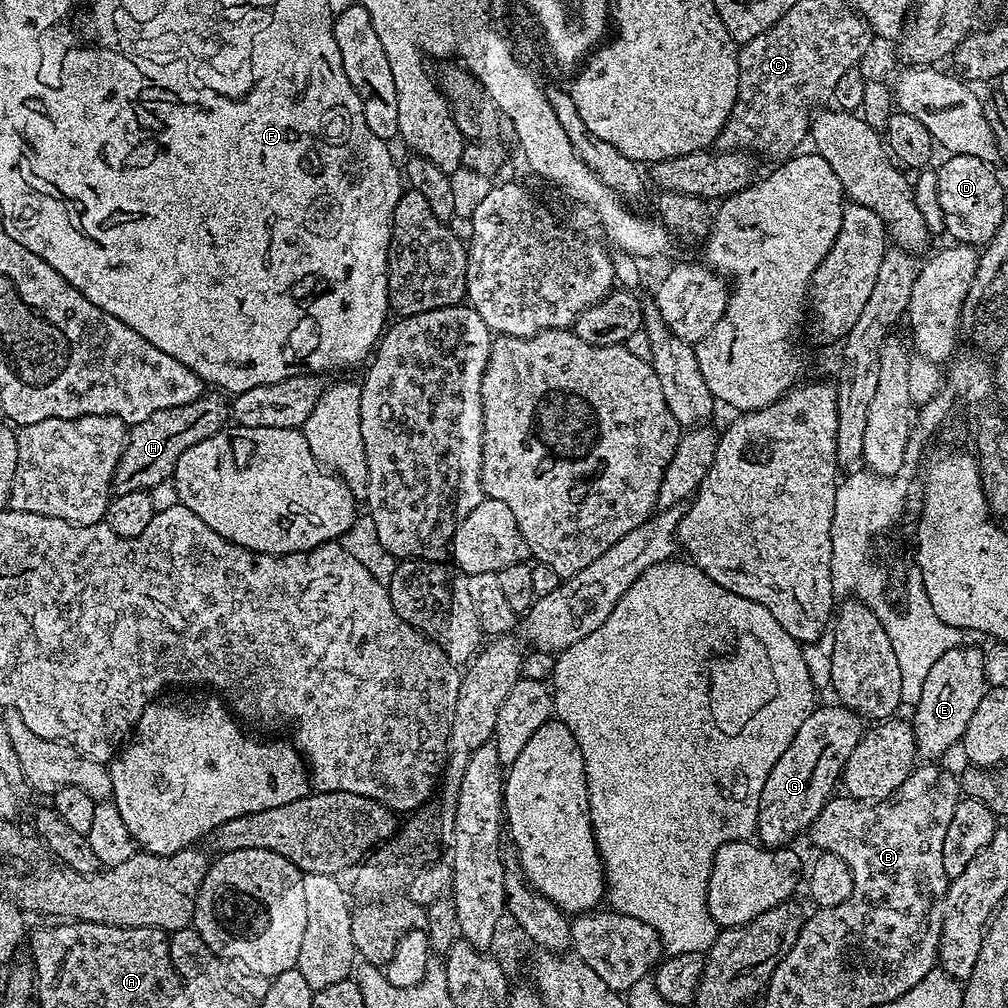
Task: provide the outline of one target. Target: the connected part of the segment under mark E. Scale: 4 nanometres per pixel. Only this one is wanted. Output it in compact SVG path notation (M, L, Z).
M961 646L942 654L934 667L926 674L926 682L922 682L922 698L914 706L916 712L910 716L910 723L916 739L916 754L921 761L936 762L952 747L959 745L966 734L966 726L970 726L970 718L974 710L978 710L978 702L982 702L984 693L990 685L984 672L985 653L976 648Z

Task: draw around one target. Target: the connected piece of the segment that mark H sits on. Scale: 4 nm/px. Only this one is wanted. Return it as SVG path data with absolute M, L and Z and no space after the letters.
M205 394L192 402L186 402L186 406L158 410L158 414L150 414L146 422L131 425L128 441L112 479L113 493L130 494L134 490L147 490L158 486L158 482L173 479L178 458L186 454L190 446L210 438L229 423L229 401L223 395L212 395L216 396Z

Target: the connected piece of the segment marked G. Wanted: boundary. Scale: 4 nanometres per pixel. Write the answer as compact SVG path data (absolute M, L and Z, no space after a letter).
M839 702L816 706L806 722L786 747L766 786L762 786L762 798L758 802L756 836L761 845L782 848L793 843L796 835L807 833L814 818L826 801L832 799L842 780L842 773L854 746L864 737L866 721L863 716L851 712Z

